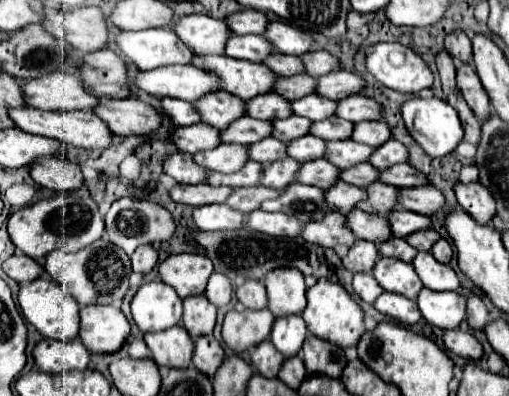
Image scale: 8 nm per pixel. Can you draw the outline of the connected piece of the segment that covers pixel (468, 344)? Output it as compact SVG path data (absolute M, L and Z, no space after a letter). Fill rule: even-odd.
M450 329L444 333L444 345L448 351L452 351L458 357L464 357L468 361L482 359L482 345L476 341L472 333L464 333L460 329Z

